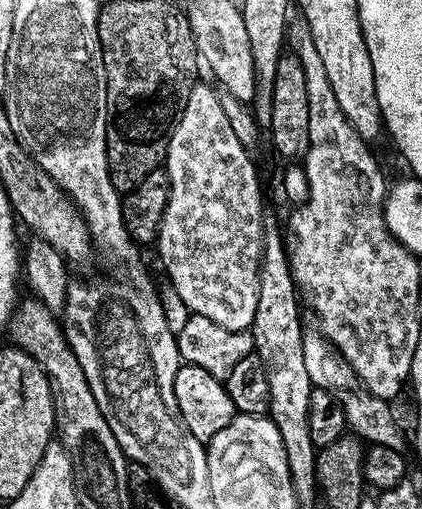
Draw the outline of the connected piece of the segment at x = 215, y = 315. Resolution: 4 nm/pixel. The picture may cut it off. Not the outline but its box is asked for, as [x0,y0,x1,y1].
[156,84,264,330]

